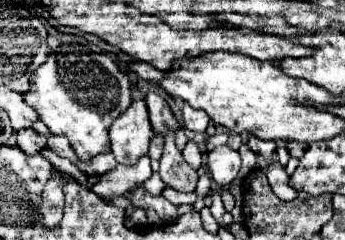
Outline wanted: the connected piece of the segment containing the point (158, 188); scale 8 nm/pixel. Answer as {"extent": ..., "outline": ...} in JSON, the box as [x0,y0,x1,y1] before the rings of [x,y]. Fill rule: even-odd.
{"extent":[143,172,165,196],"outline":[[[155,172],[152,174],[151,178],[143,184],[143,187],[146,192],[151,195],[158,196],[161,195],[161,192],[165,187],[165,183],[160,178],[159,173]]]}

